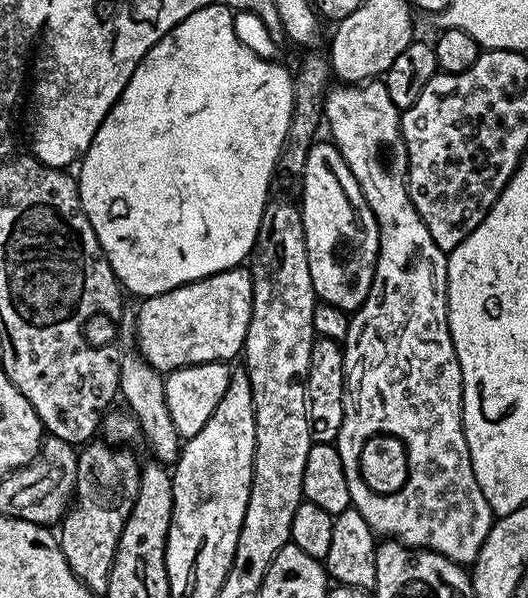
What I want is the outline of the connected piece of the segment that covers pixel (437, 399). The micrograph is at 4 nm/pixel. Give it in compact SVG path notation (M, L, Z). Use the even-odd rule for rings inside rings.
M372 79L359 84L343 83L338 87L340 89L332 88L326 94L325 125L326 128L331 128L330 140L341 151L345 163L349 163L349 171L353 171L379 228L379 254L375 264L373 283L369 287L369 295L365 303L361 303L361 307L350 314L349 335L347 340L342 342L345 419L341 423L337 448L341 455L341 467L345 467L345 483L349 483L349 495L353 508L361 511L361 515L365 515L365 523L369 523L371 530L380 538L402 541L408 547L432 549L433 552L445 555L449 560L457 561L460 565L467 567L475 562L477 551L481 551L481 543L485 543L485 535L489 535L493 514L473 475L469 443L465 443L463 376L447 322L447 253L441 247L437 247L437 243L433 243L433 235L429 235L429 227L425 227L421 215L417 215L417 207L413 207L409 199L407 148L403 133L399 129L401 111L393 103L393 99L389 99L389 91L383 86L382 80Z

